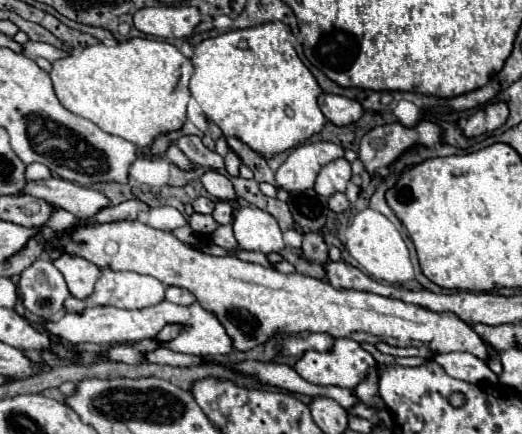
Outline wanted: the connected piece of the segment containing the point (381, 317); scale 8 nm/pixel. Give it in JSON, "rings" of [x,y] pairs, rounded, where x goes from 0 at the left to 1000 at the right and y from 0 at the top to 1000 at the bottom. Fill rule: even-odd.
{"rings":[[[266,509],[148,523],[148,532],[132,532],[132,541],[117,541],[117,551],[102,551],[102,560],[86,569],[86,588],[98,601],[121,583],[159,592],[193,620],[209,615],[216,624],[259,624],[289,634],[320,661],[362,666],[393,717],[408,717],[408,726],[416,726],[446,790],[446,804],[454,809],[481,809],[534,767],[569,772],[592,763],[669,776],[676,786],[715,795],[734,786],[753,800],[814,800],[833,813],[891,809],[914,818],[921,832],[937,832],[941,800],[929,781],[921,781],[921,772],[914,772],[914,763],[906,763],[906,749],[875,735],[875,726],[837,726],[833,717],[814,717],[810,707],[699,671],[642,666],[626,647],[577,629],[546,634],[523,615],[462,601],[450,588],[408,592],[362,569],[331,537],[293,528]],[[205,555],[220,555],[228,565],[220,588],[201,583]]]}

